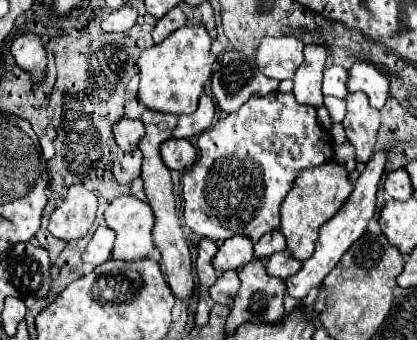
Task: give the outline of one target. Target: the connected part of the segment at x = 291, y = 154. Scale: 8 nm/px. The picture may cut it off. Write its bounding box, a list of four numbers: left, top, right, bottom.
[182,91,334,243]

